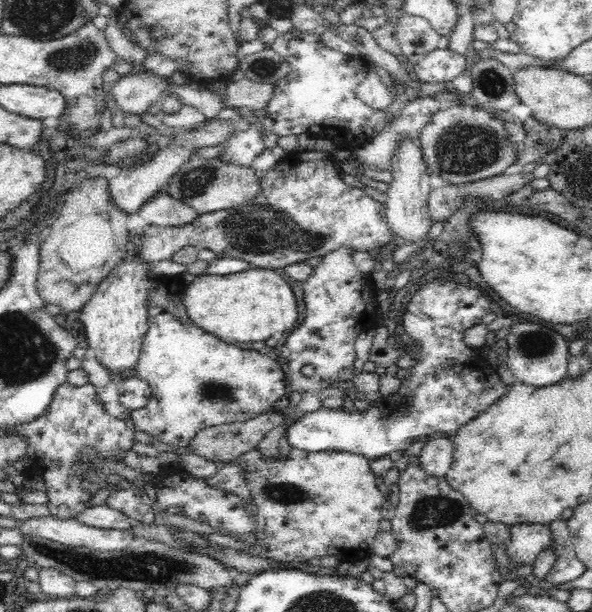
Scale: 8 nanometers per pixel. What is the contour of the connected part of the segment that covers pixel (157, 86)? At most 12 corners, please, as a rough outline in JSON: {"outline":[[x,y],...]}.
{"outline":[[141,70],[110,92],[121,111],[142,115],[165,95],[168,78]]}

